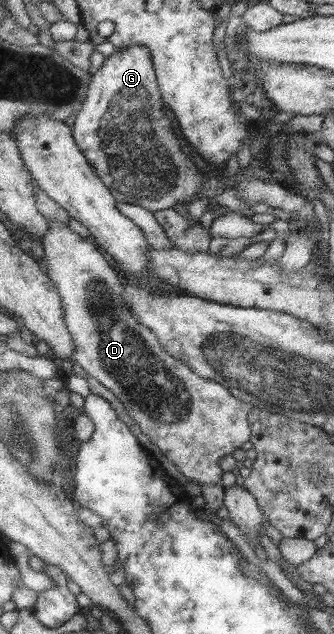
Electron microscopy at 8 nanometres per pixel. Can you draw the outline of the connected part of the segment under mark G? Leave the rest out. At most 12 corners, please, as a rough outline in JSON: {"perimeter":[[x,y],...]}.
{"perimeter":[[149,49],[94,70],[72,130],[113,198],[151,213],[207,181]]}

